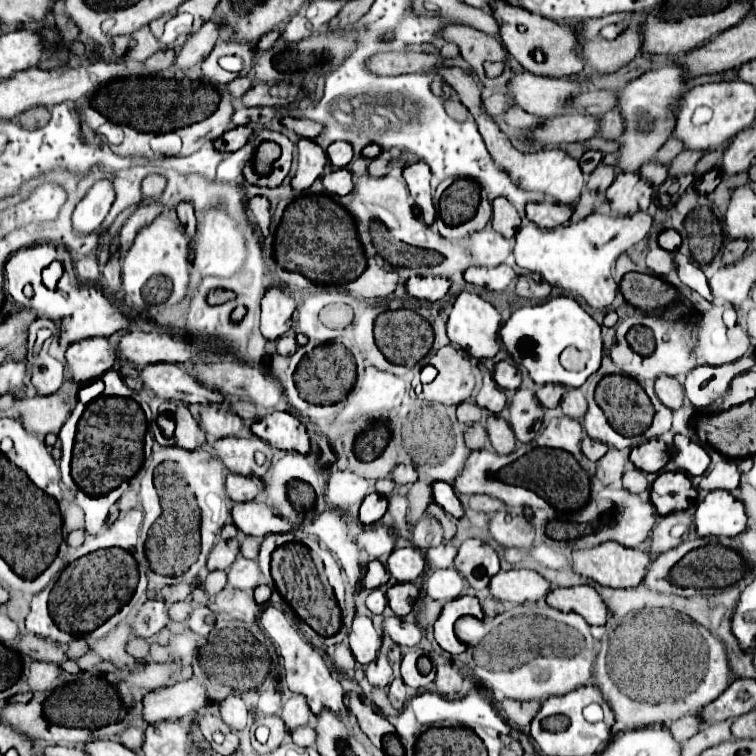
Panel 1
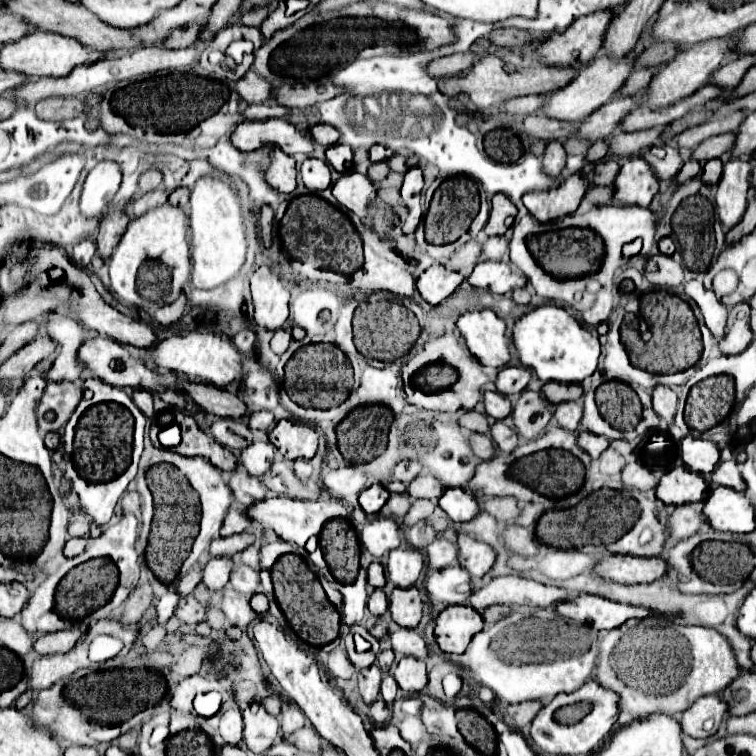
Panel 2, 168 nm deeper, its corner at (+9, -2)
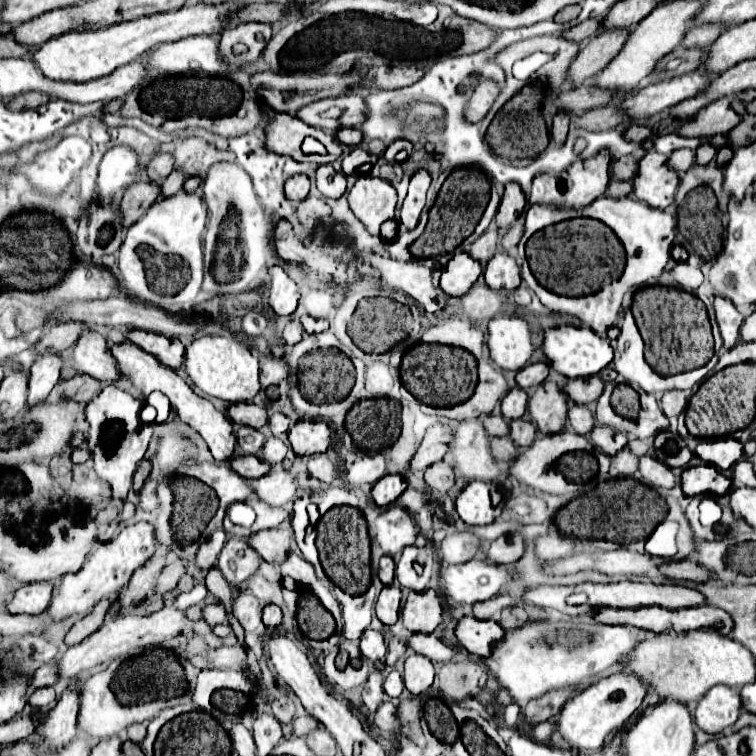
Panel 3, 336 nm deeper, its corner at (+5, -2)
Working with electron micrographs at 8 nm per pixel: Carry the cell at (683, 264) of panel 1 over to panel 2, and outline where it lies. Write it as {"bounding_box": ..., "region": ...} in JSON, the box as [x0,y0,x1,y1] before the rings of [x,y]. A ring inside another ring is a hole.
{"bounding_box":[683,279,727,339],"region":[[[691,279],[691,281],[683,283],[683,287],[685,287],[685,295],[691,297],[697,303],[697,307],[701,309],[701,313],[705,317],[705,325],[709,327],[709,331],[717,339],[721,339],[723,327],[727,323],[727,309],[719,303],[719,299],[715,297],[715,293],[707,291],[703,287],[703,283],[699,283],[697,279]]]}

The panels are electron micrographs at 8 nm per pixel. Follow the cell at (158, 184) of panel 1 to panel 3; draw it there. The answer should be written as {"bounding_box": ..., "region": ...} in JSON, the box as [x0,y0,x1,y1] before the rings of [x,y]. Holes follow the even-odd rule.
{"bounding_box":[147,153,175,185],"region":[[[157,153],[157,155],[151,159],[151,163],[147,165],[147,177],[149,177],[149,181],[161,185],[161,183],[167,179],[167,175],[173,171],[173,163],[175,163],[175,161],[173,161],[171,155],[167,155],[167,153]]]}

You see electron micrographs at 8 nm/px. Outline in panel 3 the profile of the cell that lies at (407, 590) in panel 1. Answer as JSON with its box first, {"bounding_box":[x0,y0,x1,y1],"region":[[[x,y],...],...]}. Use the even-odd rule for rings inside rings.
{"bounding_box":[401,589,443,633],"region":[[[435,589],[423,593],[411,591],[403,607],[401,619],[413,633],[433,633],[443,619],[443,607]]]}

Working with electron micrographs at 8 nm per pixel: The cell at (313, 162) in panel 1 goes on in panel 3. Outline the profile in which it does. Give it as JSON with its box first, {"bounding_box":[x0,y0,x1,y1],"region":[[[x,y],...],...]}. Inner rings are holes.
{"bounding_box":[315,164,347,199],"region":[[[332,164],[322,165],[316,170],[315,184],[318,190],[328,198],[338,199],[347,189],[344,173],[337,173]]]}

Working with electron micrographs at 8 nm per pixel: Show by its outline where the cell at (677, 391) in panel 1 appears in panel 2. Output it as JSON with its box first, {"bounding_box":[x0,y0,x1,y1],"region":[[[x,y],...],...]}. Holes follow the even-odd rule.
{"bounding_box":[653,385,677,423],"region":[[[657,385],[653,389],[653,409],[659,417],[663,417],[667,423],[673,423],[675,409],[677,409],[677,393],[671,387]]]}

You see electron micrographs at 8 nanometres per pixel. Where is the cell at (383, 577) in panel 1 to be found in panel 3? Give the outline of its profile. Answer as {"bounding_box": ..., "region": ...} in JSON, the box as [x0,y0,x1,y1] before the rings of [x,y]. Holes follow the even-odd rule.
{"bounding_box":[379,555,395,585],"region":[[[383,555],[381,557],[381,563],[379,563],[379,579],[385,583],[385,585],[391,585],[393,583],[393,571],[395,571],[395,563],[389,555]]]}

